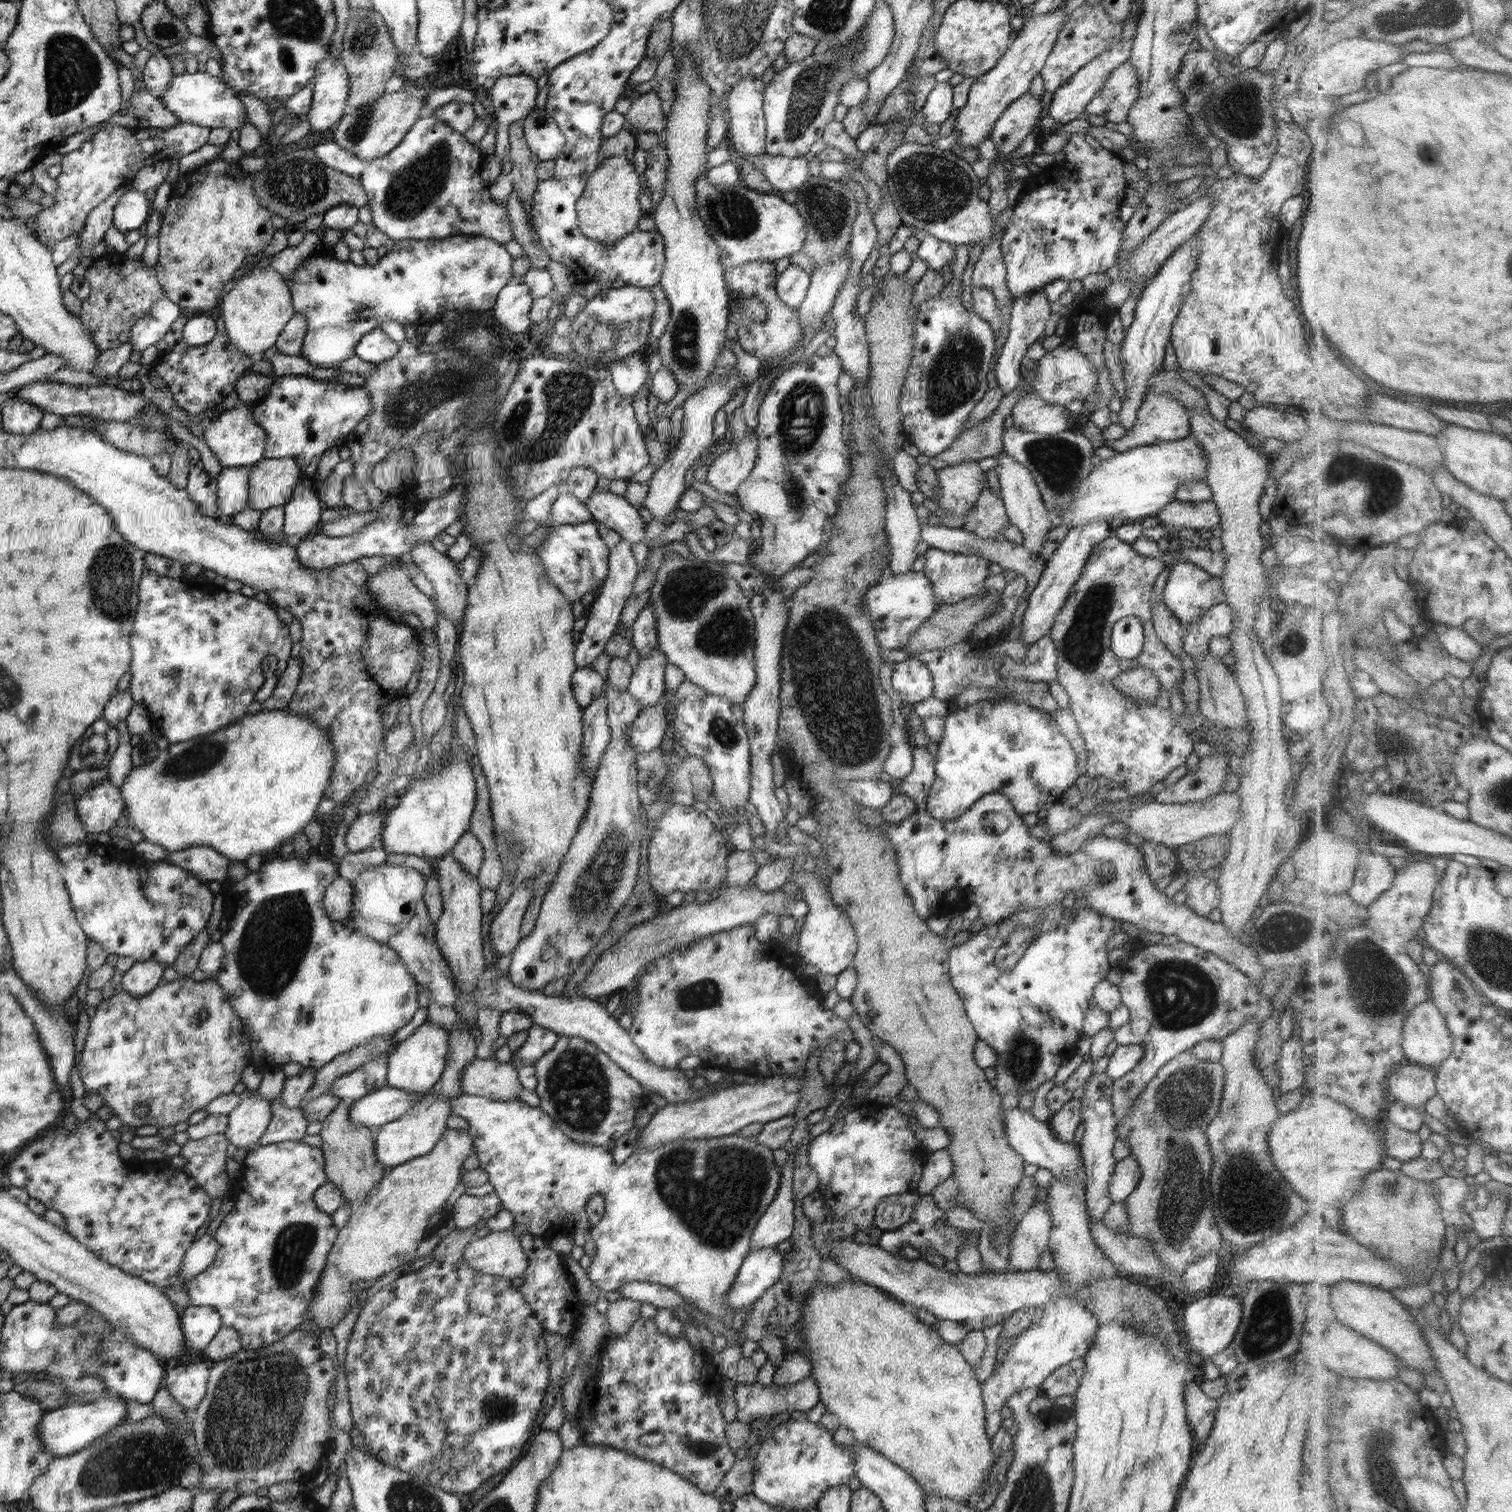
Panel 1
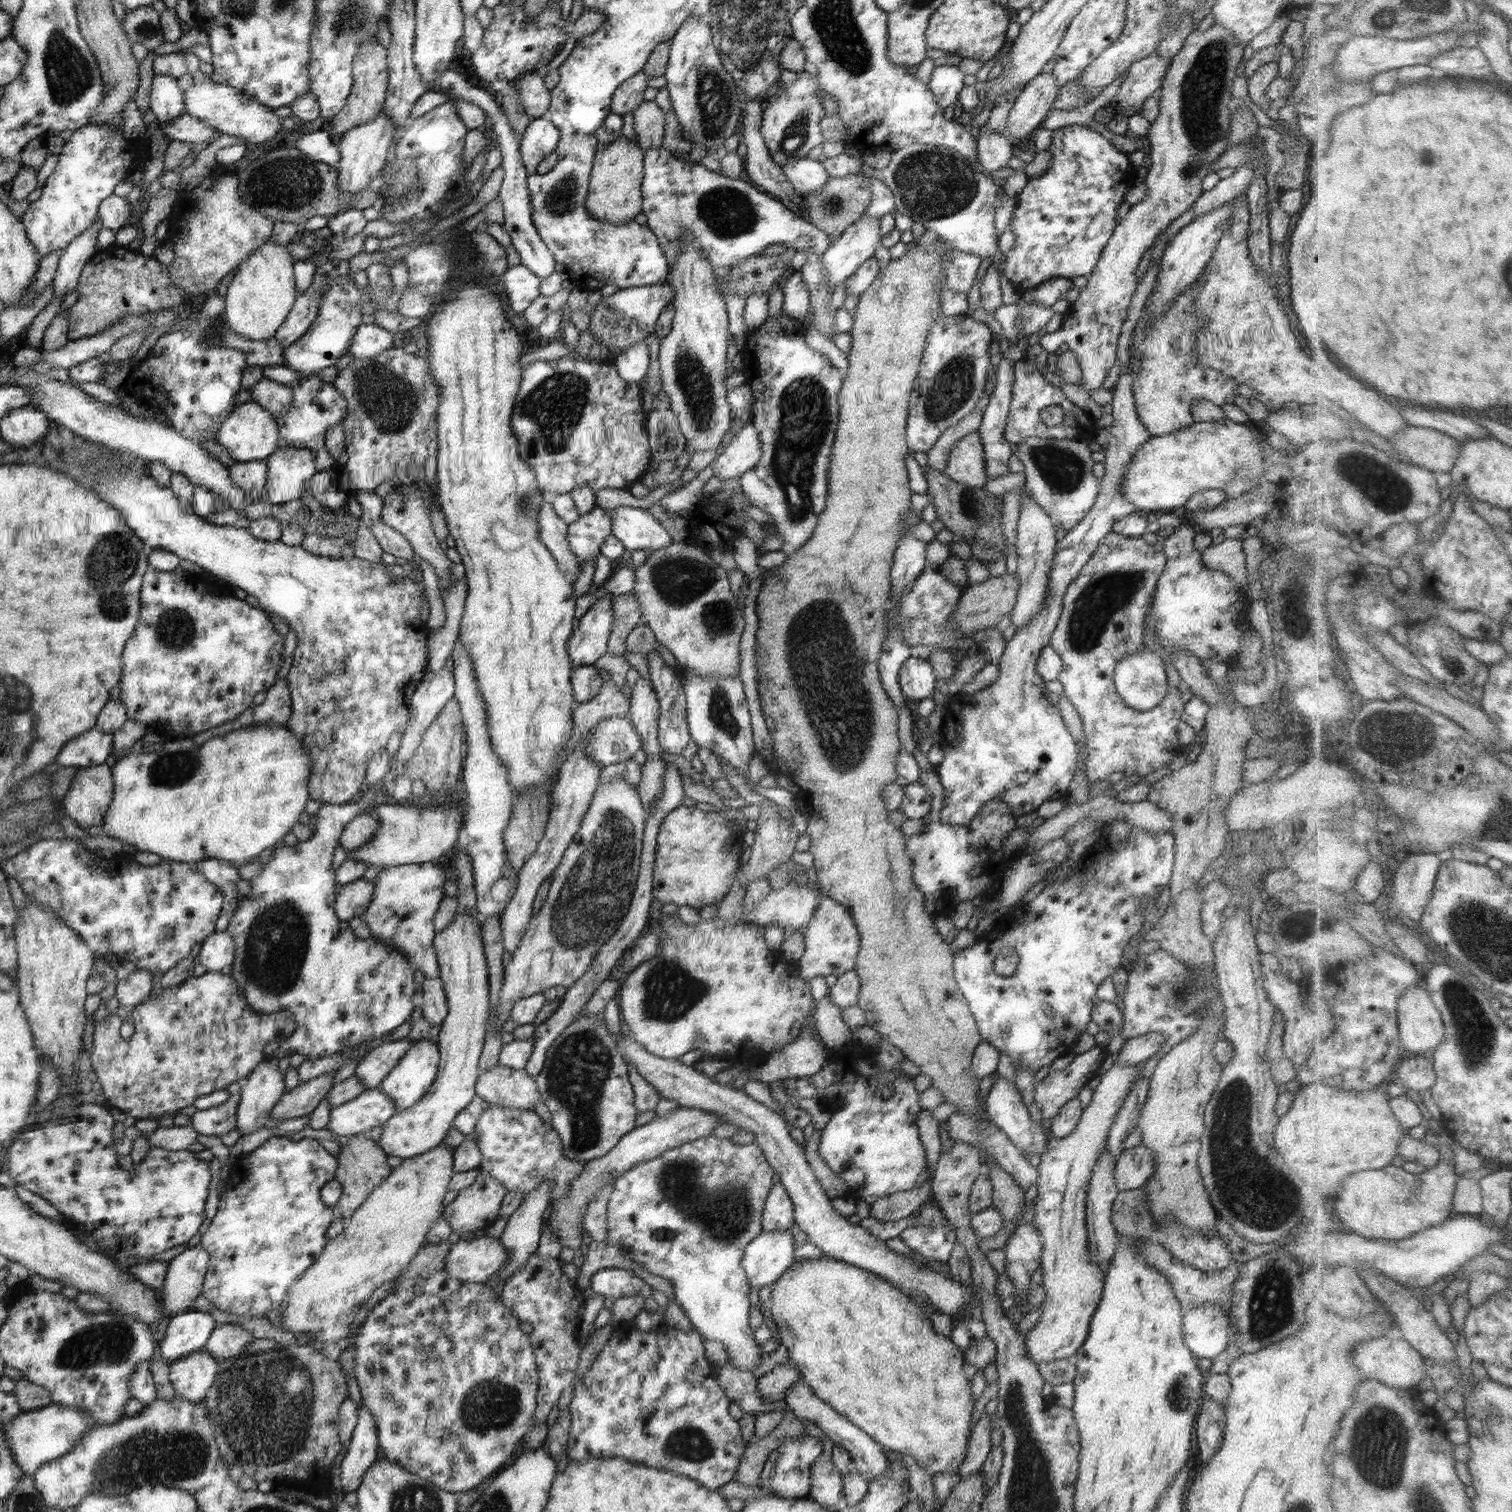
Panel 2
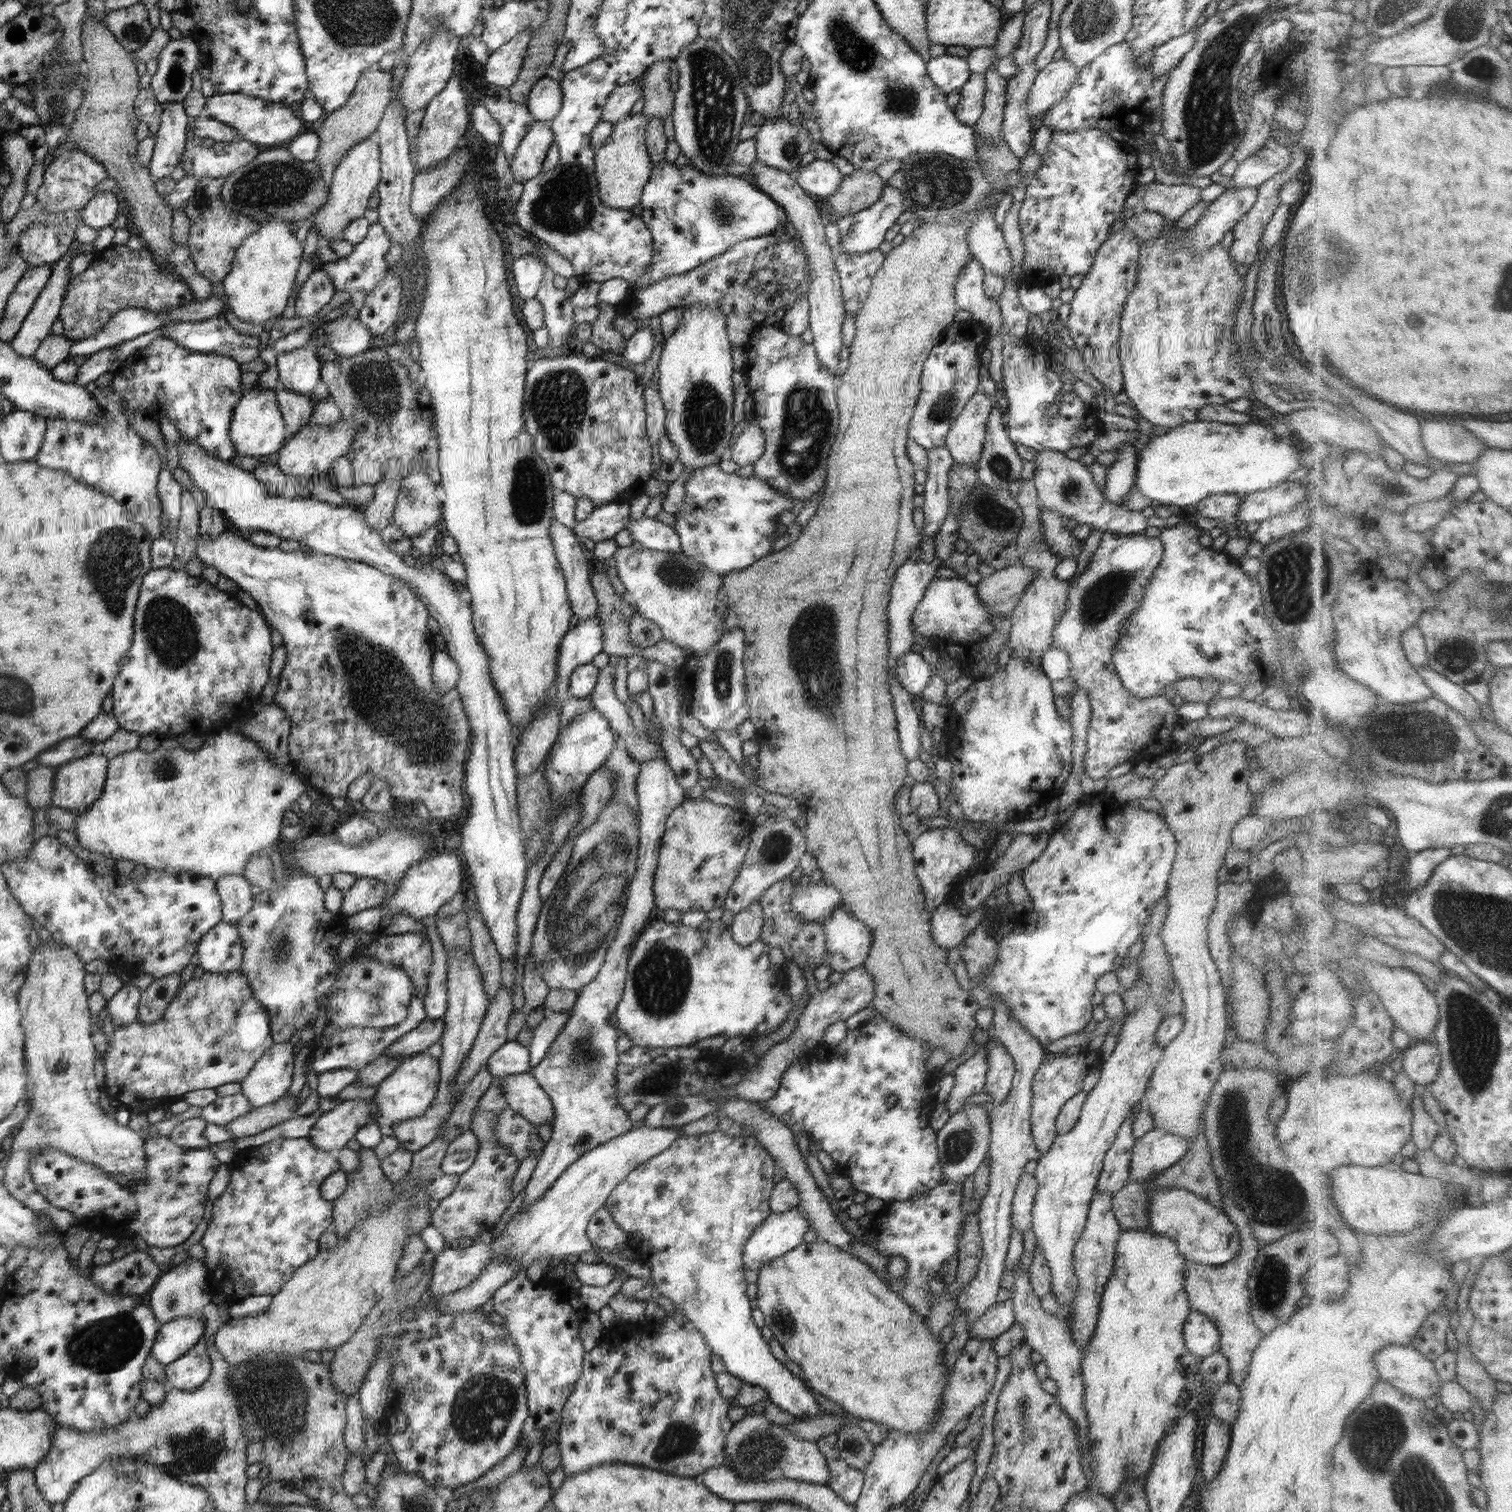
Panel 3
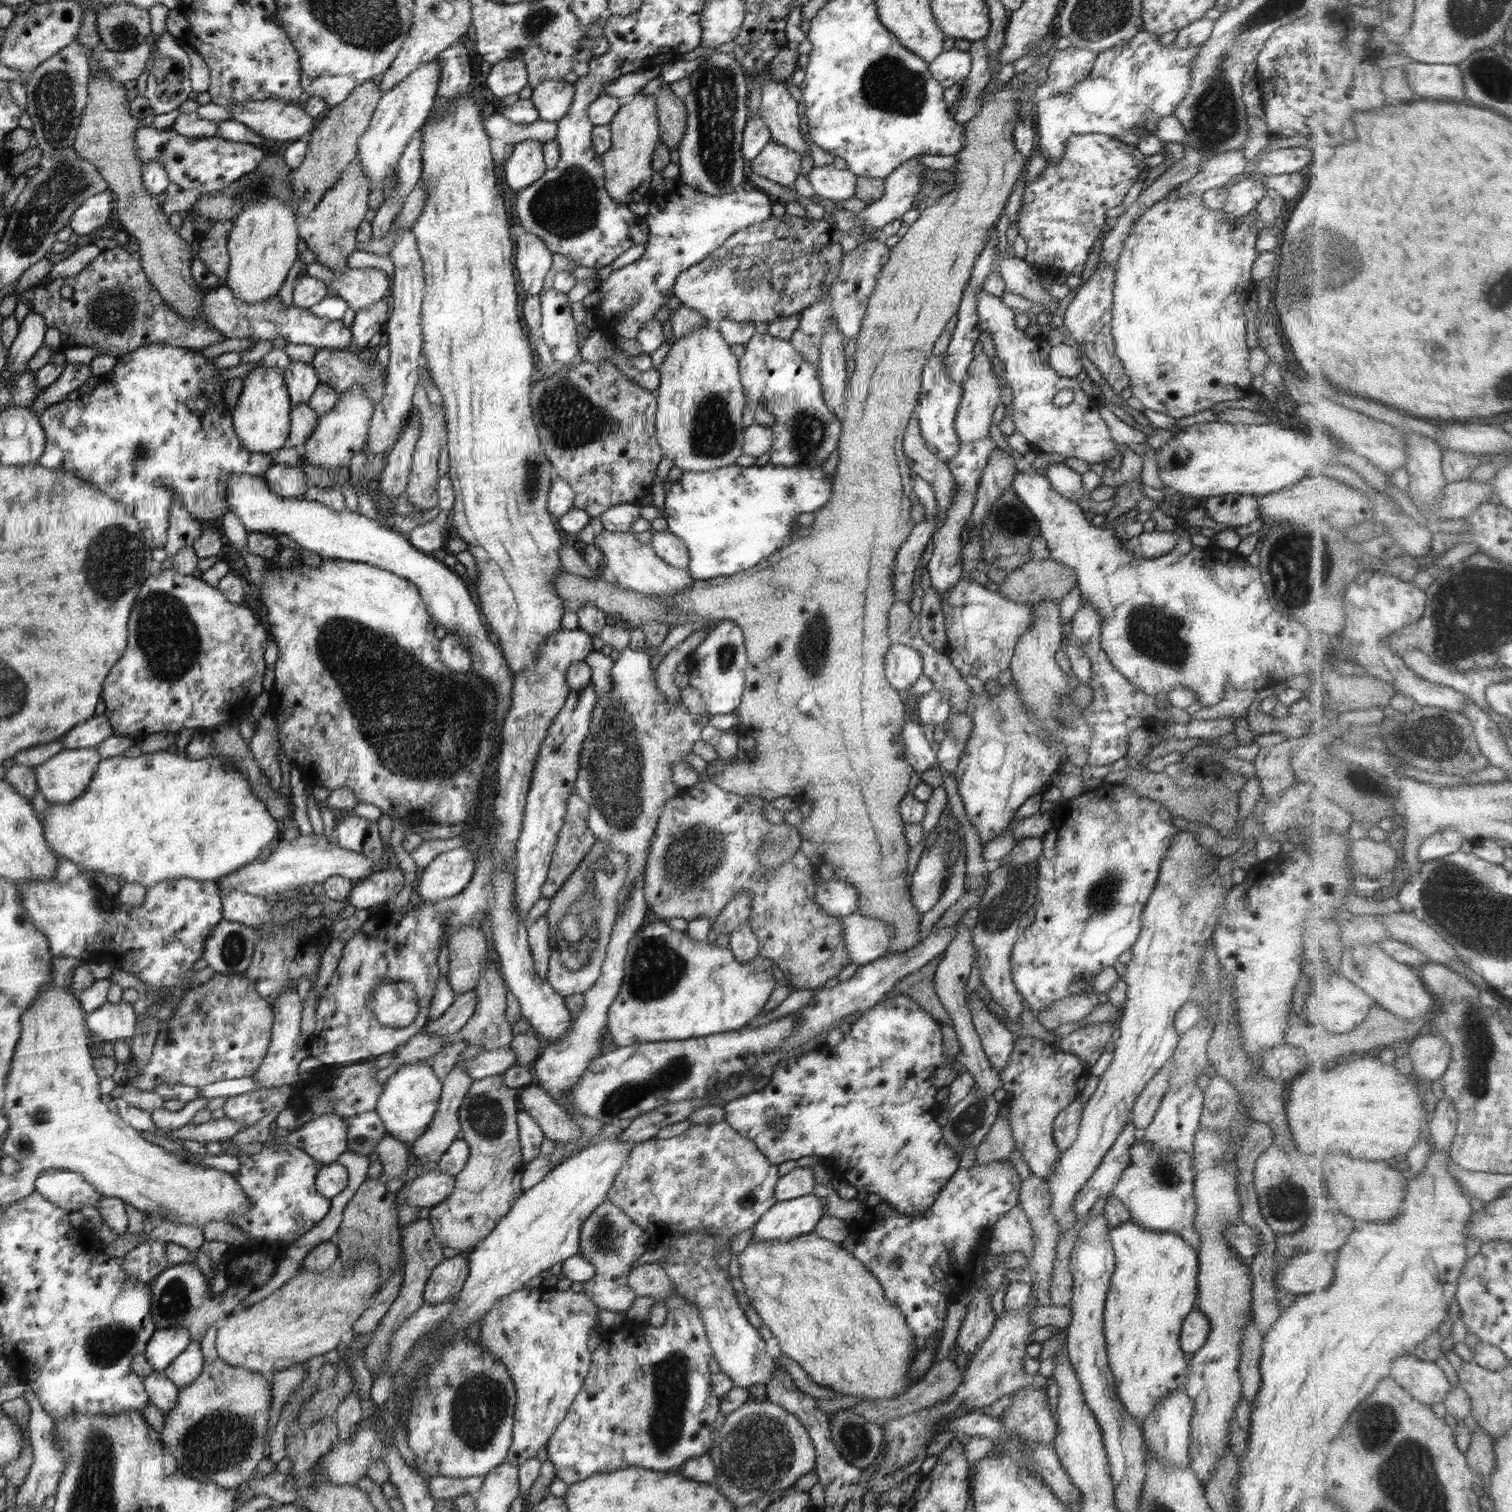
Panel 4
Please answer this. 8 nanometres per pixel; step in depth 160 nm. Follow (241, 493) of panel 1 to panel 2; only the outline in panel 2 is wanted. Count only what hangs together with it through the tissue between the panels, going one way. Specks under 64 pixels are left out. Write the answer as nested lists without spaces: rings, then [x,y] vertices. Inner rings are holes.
[[[264,461],[236,462],[229,466],[234,484],[250,494],[255,501],[265,496],[267,483],[267,464]]]

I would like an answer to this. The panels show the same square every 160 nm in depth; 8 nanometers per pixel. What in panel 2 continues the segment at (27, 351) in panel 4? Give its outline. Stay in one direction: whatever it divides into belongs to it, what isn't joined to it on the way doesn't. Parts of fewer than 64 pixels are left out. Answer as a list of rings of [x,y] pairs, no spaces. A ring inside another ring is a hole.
[[[96,220],[93,226],[70,242],[61,252],[58,268],[51,282],[54,297],[63,298],[78,286],[84,266],[98,251],[96,236],[100,228],[102,228],[101,222]]]

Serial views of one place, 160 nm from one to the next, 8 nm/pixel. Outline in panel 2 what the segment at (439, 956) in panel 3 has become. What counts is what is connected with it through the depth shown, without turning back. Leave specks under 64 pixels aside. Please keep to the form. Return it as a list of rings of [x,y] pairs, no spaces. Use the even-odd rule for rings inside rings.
[[[441,978],[424,979],[420,988],[422,994],[422,1014],[432,1025],[441,1025],[448,1012],[447,999],[443,990]]]

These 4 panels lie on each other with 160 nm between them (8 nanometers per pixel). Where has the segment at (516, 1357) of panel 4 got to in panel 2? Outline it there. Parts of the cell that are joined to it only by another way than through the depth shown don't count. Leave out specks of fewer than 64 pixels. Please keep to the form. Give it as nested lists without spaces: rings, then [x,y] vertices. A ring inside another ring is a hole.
[[[535,1252],[527,1263],[519,1268],[510,1278],[505,1280],[502,1294],[500,1294],[503,1306],[505,1306],[521,1322],[532,1324],[530,1345],[534,1349],[536,1371],[538,1371],[538,1398],[533,1424],[545,1422],[554,1405],[557,1405],[562,1396],[562,1390],[572,1386],[578,1370],[578,1361],[581,1348],[576,1342],[577,1334],[581,1328],[581,1316],[579,1315],[580,1298],[576,1294],[583,1292],[576,1290],[560,1290],[556,1284],[560,1280],[568,1280],[561,1271],[561,1265],[557,1259],[542,1259]]]

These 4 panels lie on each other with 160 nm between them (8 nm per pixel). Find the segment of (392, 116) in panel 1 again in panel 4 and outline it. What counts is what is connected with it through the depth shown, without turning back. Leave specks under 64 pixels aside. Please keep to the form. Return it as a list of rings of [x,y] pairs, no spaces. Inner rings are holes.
[[[356,158],[342,174],[342,178],[333,186],[312,213],[301,217],[298,230],[307,248],[316,256],[316,262],[327,266],[330,270],[347,270],[347,258],[356,250],[356,232],[362,222],[368,219],[369,194],[371,187],[368,177],[364,175],[360,159]]]

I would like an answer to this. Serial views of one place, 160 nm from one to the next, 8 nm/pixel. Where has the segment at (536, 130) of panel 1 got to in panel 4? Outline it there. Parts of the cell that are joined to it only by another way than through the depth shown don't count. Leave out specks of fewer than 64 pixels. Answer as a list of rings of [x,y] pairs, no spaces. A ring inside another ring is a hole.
[[[525,140],[513,147],[512,155],[504,163],[503,171],[506,184],[518,192],[538,181],[548,169],[543,159],[542,142]]]

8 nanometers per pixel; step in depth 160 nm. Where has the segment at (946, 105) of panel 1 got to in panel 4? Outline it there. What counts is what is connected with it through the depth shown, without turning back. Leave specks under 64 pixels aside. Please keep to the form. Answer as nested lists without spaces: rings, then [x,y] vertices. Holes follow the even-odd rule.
[[[950,49],[944,51],[933,62],[929,63],[929,71],[943,88],[953,84],[962,84],[971,71],[971,54],[968,51]]]

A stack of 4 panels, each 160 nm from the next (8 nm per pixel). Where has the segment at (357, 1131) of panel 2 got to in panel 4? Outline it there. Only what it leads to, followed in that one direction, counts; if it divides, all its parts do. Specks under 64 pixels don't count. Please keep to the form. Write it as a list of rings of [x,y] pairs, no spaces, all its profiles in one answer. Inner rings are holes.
[[[323,1114],[305,1122],[299,1130],[293,1130],[285,1140],[327,1165],[336,1162],[347,1151],[348,1127],[341,1116]]]

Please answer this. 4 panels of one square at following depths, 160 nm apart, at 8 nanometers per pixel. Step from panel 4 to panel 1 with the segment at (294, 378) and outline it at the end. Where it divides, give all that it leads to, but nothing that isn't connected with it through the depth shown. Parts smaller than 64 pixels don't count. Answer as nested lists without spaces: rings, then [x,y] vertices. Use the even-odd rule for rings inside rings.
[[[458,235],[444,240],[395,241],[395,247],[380,257],[374,266],[367,263],[354,265],[350,260],[340,260],[333,255],[332,246],[323,244],[318,252],[306,257],[289,278],[285,278],[292,290],[296,312],[303,314],[309,322],[309,332],[299,355],[310,364],[336,369],[341,362],[354,356],[357,344],[365,334],[377,329],[386,320],[396,320],[400,324],[409,320],[420,327],[438,321],[446,310],[455,310],[464,315],[489,315],[497,302],[498,293],[514,276],[513,260],[503,243],[474,235]]]

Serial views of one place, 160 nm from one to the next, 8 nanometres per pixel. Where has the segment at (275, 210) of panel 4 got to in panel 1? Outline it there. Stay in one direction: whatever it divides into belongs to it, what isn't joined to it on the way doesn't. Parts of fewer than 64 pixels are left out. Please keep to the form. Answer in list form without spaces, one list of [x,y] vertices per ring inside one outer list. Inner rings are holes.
[[[249,267],[235,281],[233,288],[223,296],[222,307],[217,312],[225,322],[229,338],[247,355],[257,358],[272,345],[276,345],[282,329],[296,312],[293,306],[292,290],[285,278],[272,267]]]

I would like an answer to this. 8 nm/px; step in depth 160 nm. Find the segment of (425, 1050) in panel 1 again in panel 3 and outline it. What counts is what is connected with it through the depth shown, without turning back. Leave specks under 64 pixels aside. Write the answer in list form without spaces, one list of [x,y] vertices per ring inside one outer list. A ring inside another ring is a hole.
[[[428,1052],[412,1055],[404,1059],[398,1068],[379,1082],[373,1102],[377,1104],[381,1121],[389,1125],[398,1124],[411,1118],[423,1116],[433,1106],[439,1084],[441,1084],[438,1061],[434,1060],[434,1057]]]

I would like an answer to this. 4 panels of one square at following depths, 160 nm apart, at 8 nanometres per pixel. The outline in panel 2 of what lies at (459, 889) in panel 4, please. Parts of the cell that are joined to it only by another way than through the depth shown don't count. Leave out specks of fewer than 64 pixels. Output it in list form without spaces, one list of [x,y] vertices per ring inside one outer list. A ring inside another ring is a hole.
[[[441,862],[401,865],[385,869],[374,880],[373,902],[361,918],[366,921],[370,934],[378,939],[386,938],[395,942],[400,952],[407,954],[410,962],[420,969],[426,979],[440,974],[437,951],[433,946],[436,937],[436,915],[444,900],[444,882],[448,880]]]

